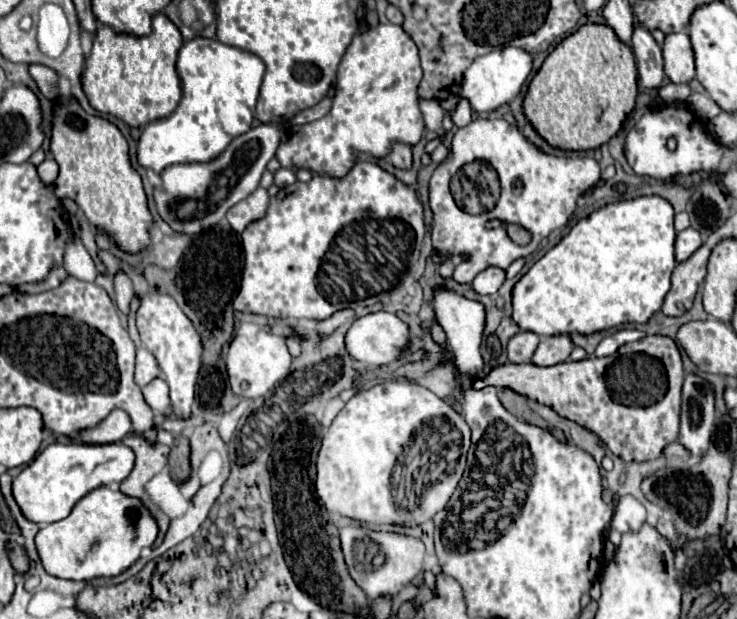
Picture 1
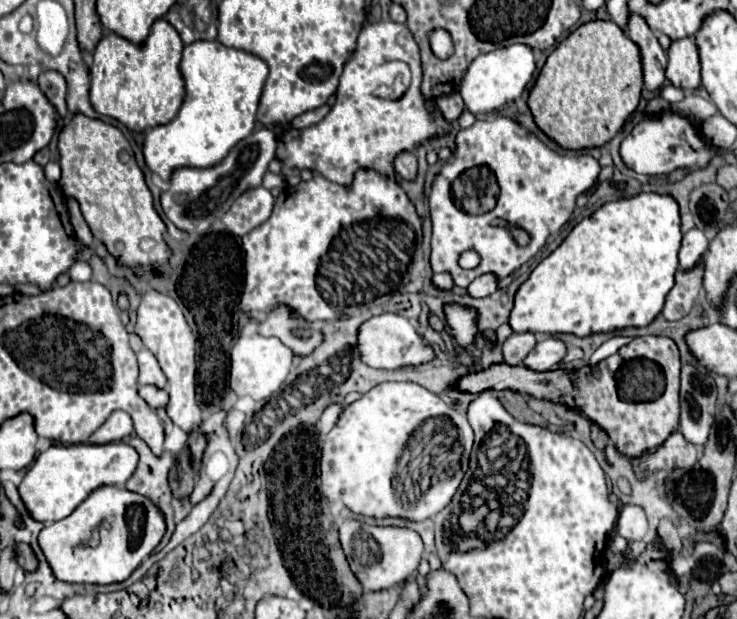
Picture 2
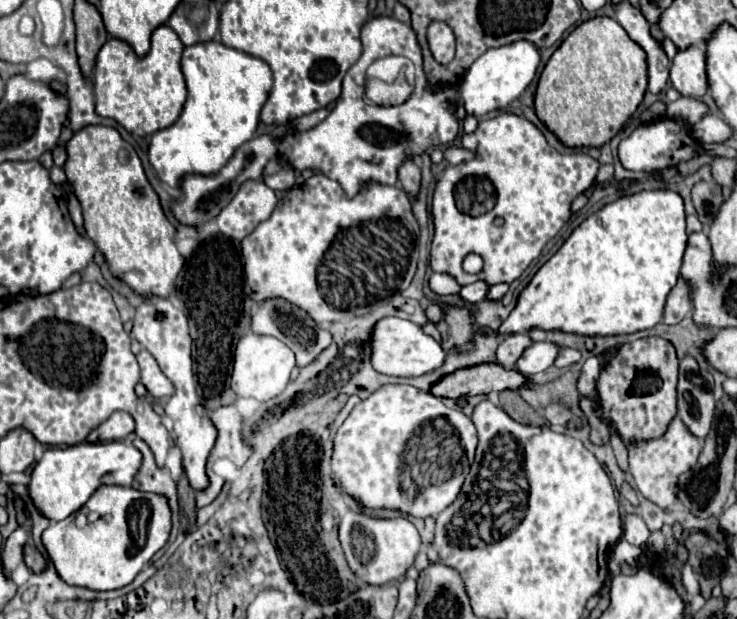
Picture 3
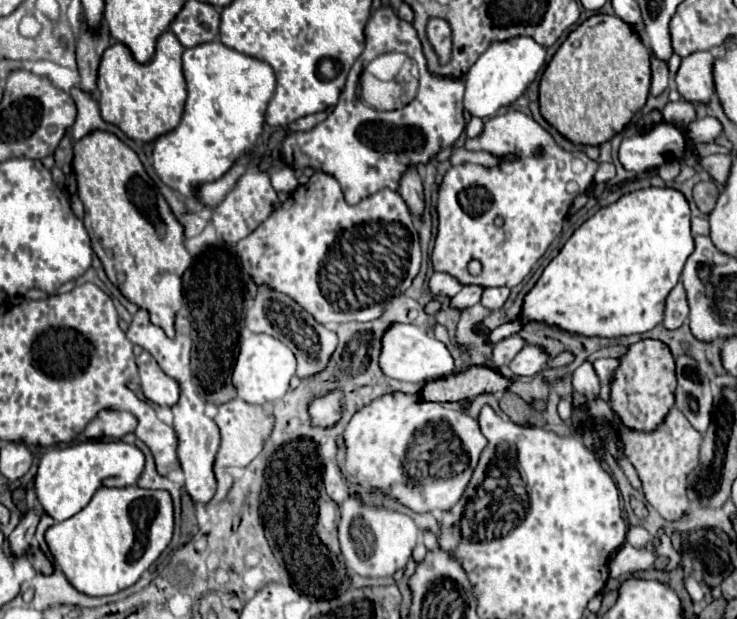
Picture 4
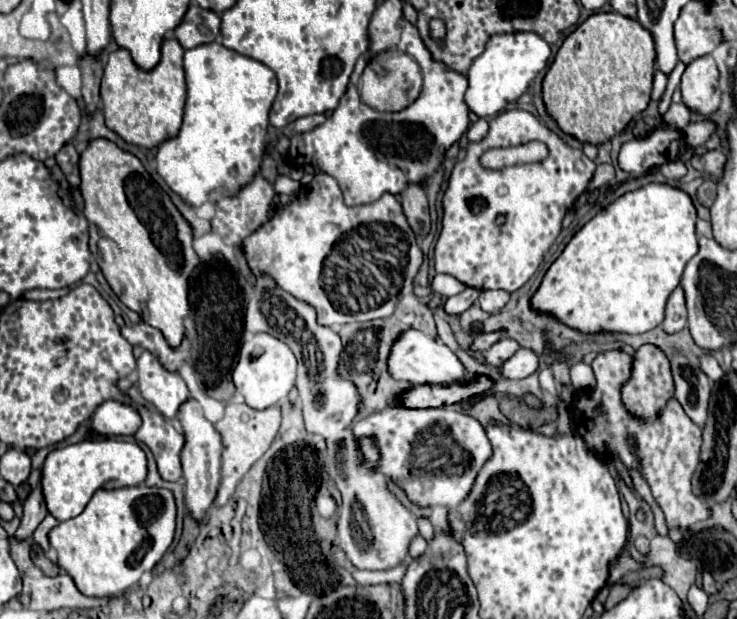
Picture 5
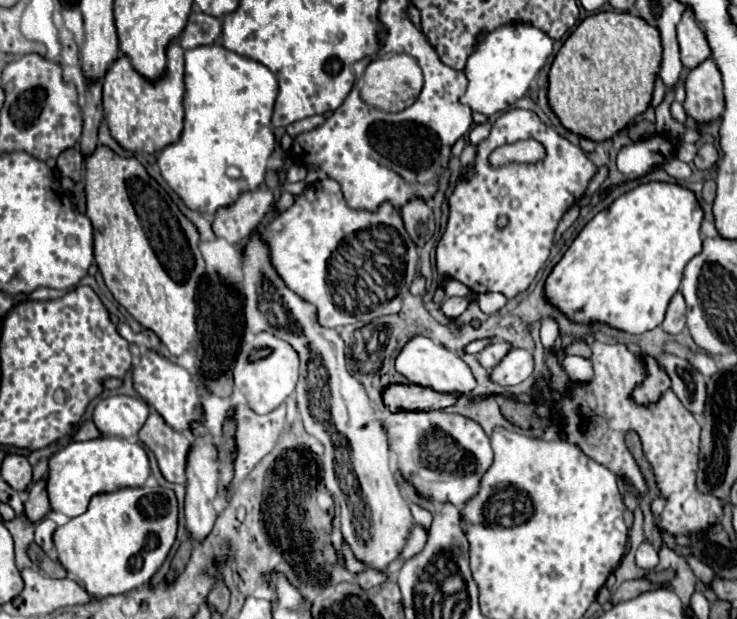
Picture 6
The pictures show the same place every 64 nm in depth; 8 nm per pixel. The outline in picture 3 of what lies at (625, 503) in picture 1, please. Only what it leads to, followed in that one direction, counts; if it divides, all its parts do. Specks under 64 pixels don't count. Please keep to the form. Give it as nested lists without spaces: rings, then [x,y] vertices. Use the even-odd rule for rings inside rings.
[[[636,512],[624,516],[624,520],[622,520],[622,538],[624,540],[628,540],[634,546],[644,546],[648,536],[650,536],[650,530]]]

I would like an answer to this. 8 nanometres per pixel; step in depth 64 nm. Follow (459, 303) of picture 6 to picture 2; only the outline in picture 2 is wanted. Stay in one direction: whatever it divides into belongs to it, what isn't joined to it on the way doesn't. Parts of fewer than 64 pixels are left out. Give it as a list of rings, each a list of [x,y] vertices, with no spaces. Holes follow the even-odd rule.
[[[484,274],[484,276],[478,276],[470,286],[468,286],[468,294],[474,296],[474,298],[484,298],[484,296],[490,296],[498,290],[498,276],[492,276],[492,274]]]

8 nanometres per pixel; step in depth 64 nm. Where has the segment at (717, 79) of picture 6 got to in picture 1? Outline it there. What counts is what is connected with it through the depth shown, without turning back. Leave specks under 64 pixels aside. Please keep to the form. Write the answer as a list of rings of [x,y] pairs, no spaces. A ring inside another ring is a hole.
[[[686,28],[684,32],[666,34],[662,44],[662,56],[664,56],[664,72],[672,82],[688,84],[696,76],[694,52]]]

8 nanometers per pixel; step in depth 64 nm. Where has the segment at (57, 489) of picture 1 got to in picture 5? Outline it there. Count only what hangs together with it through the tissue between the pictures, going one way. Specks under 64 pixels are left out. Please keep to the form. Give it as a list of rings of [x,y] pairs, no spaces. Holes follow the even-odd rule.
[[[116,438],[80,440],[66,448],[56,448],[46,456],[42,464],[40,488],[48,512],[62,522],[78,516],[96,490],[138,486],[146,480],[146,474],[146,454],[136,442],[124,442]]]

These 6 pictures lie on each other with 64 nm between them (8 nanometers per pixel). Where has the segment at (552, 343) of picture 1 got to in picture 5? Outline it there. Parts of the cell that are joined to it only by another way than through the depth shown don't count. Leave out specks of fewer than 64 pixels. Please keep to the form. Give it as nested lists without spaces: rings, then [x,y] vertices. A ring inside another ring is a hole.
[[[520,348],[510,360],[504,362],[502,376],[514,378],[514,380],[528,378],[530,374],[534,374],[538,370],[538,360],[540,358],[536,352],[532,352],[530,348]]]

